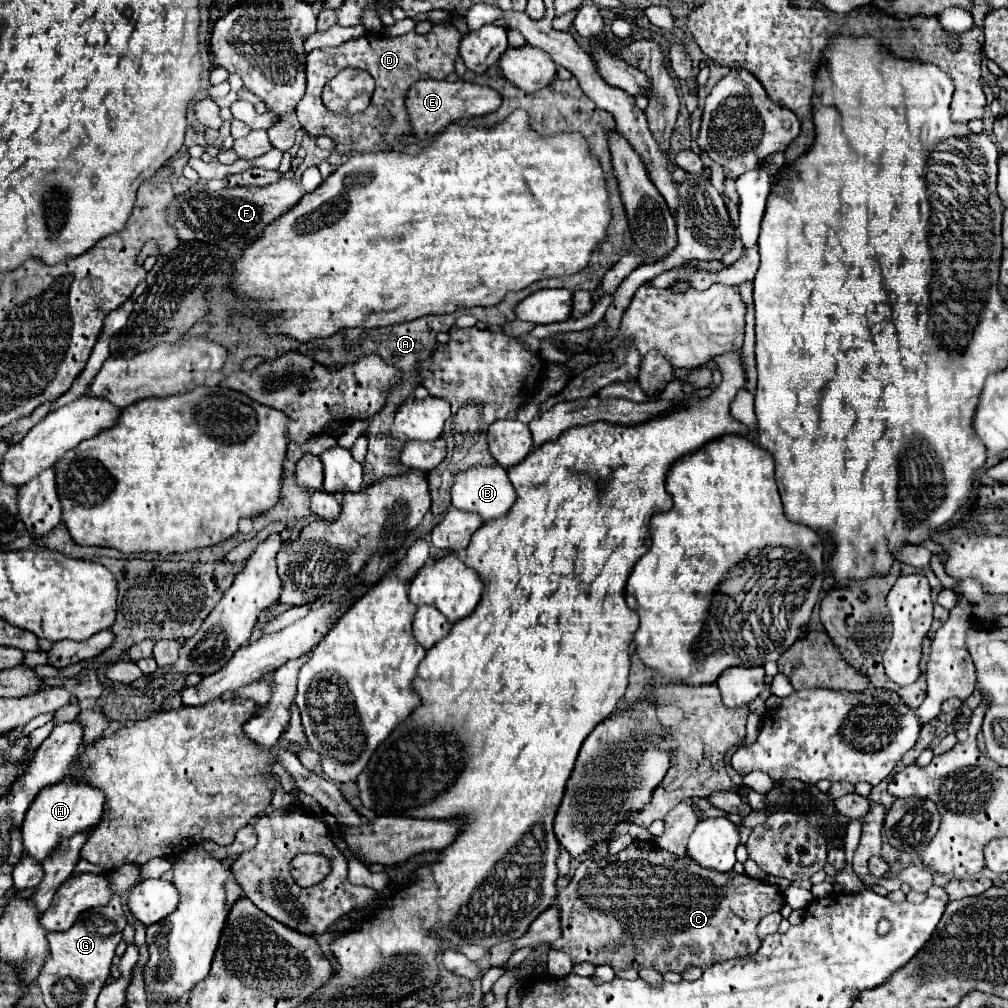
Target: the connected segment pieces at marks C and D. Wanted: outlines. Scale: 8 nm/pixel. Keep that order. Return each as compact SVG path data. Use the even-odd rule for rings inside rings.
M631 842L625 850L621 850L619 854L607 854L599 860L585 860L579 864L575 876L569 880L567 888L563 888L561 892L561 900L557 902L559 906L559 920L561 920L561 936L551 942L551 948L553 950L561 950L565 954L571 956L571 960L575 964L579 962L591 962L595 966L599 964L609 964L613 970L625 970L625 968L635 968L635 970L641 970L641 968L653 968L657 972L683 972L691 966L699 966L699 968L709 968L717 962L725 962L725 960L731 960L731 958L741 958L741 956L749 956L753 952L757 952L757 946L761 944L761 940L757 938L755 934L755 926L757 922L771 914L771 912L779 912L785 904L783 900L783 894L779 892L777 886L773 884L767 884L767 882L761 882L761 880L753 880L749 878L747 874L737 874L737 872L715 872L715 870L709 870L709 868L701 868L699 864L695 864L693 860L689 858L679 858L675 854L669 854L665 850L661 850L659 846L653 846L653 842Z
M433 24L429 34L423 36L425 46L415 50L415 32L405 36L389 38L367 34L361 38L353 38L343 42L337 48L323 48L313 50L307 54L307 92L303 100L297 104L297 118L301 128L311 136L329 136L335 142L335 152L345 156L351 152L365 152L365 150L387 150L403 146L405 142L413 140L415 134L411 130L409 112L405 106L407 90L421 78L447 78L455 70L455 60L459 58L459 42L461 34L457 28L445 28ZM353 66L367 70L375 80L375 92L371 96L371 104L365 112L355 116L335 116L325 110L321 102L323 86L343 68Z

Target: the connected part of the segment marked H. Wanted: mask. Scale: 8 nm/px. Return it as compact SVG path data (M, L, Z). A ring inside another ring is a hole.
M69 776L57 782L57 786L49 786L49 790L45 790L45 794L41 794L41 798L37 798L37 802L33 802L33 806L25 814L25 822L21 826L25 854L41 864L61 846L63 840L93 830L101 822L103 800L105 796L101 794L101 790L73 782Z

